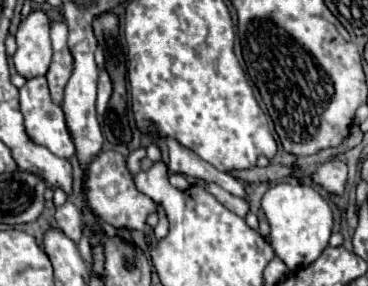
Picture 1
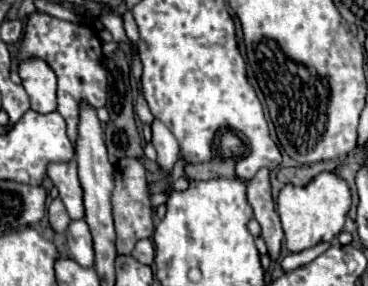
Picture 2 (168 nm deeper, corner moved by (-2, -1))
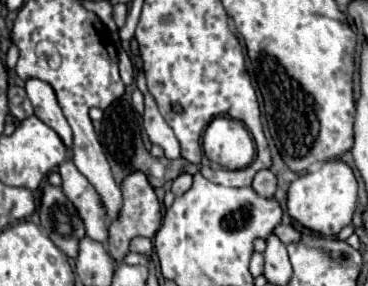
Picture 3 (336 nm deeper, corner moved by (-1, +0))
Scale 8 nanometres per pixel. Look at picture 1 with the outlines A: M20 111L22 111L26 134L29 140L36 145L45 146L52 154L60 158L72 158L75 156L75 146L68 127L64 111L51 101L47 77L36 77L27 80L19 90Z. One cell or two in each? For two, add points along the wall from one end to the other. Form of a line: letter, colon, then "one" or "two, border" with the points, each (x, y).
A: one

